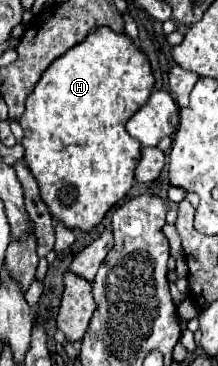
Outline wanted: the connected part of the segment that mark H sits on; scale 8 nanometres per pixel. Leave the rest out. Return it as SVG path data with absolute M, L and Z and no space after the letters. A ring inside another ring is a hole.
M96 28L82 44L76 44L52 62L42 74L40 82L26 98L26 110L20 118L24 130L20 144L24 146L24 162L38 182L40 198L52 220L62 222L70 230L88 232L128 194L134 182L134 168L140 160L140 144L126 132L126 122L148 102L152 86L154 76L148 58L126 34L116 34L108 28Z

